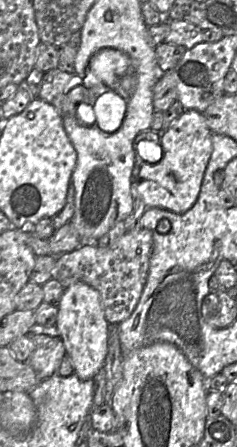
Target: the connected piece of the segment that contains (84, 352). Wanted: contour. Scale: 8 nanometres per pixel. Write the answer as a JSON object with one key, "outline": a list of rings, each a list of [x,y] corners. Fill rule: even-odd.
{"outline":[[[76,282],[65,288],[58,304],[55,326],[70,358],[75,374],[81,380],[94,379],[105,365],[108,353],[110,324],[105,318],[99,292],[84,282]]]}

